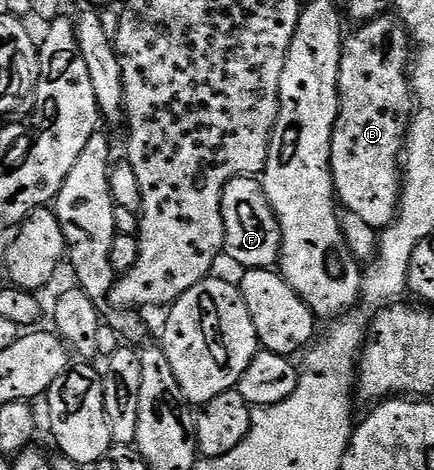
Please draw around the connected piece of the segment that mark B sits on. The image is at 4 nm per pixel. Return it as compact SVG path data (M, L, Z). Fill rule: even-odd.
M397 16L367 21L345 38L338 76L338 122L330 144L336 196L368 227L385 231L398 217L406 135L416 112L412 88L412 36Z

